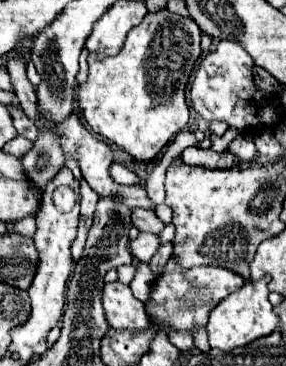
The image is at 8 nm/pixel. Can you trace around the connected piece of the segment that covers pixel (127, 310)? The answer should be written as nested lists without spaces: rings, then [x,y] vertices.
[[[119,281],[107,283],[103,287],[103,309],[111,327],[115,329],[147,329],[149,319],[145,307],[133,297],[129,285]]]

